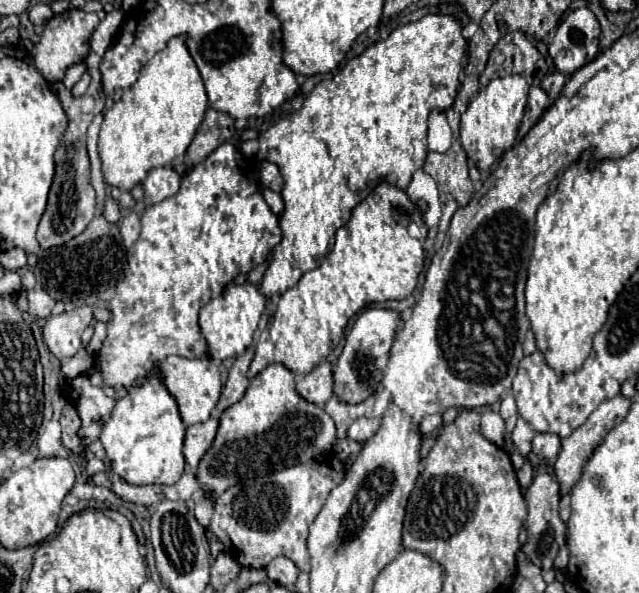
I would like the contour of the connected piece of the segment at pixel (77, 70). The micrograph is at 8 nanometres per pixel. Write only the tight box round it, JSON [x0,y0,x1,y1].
[63,62,85,88]

